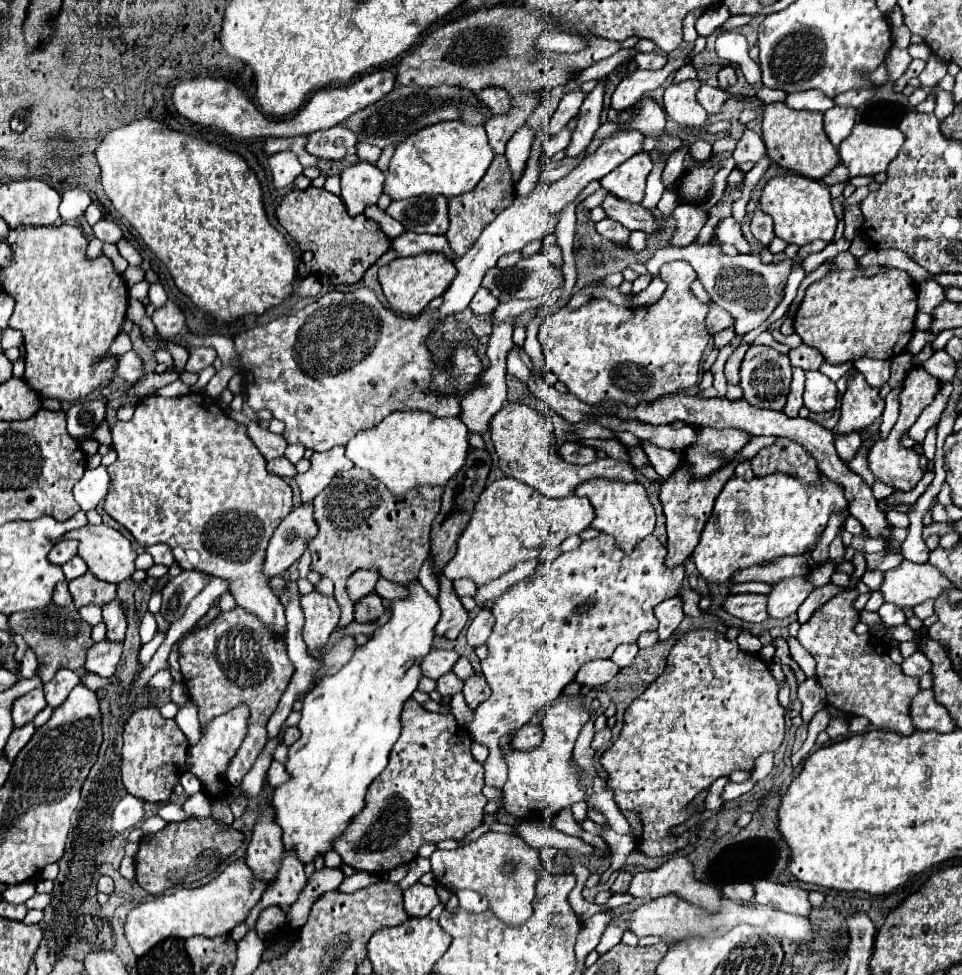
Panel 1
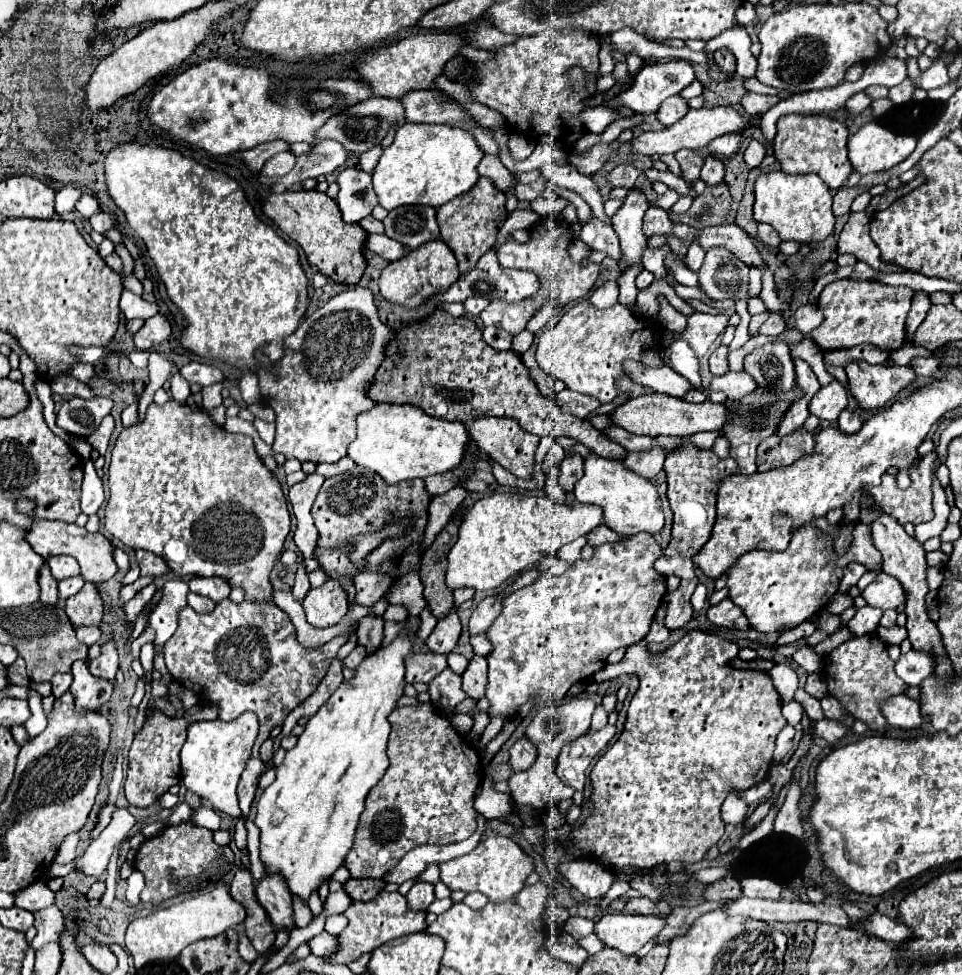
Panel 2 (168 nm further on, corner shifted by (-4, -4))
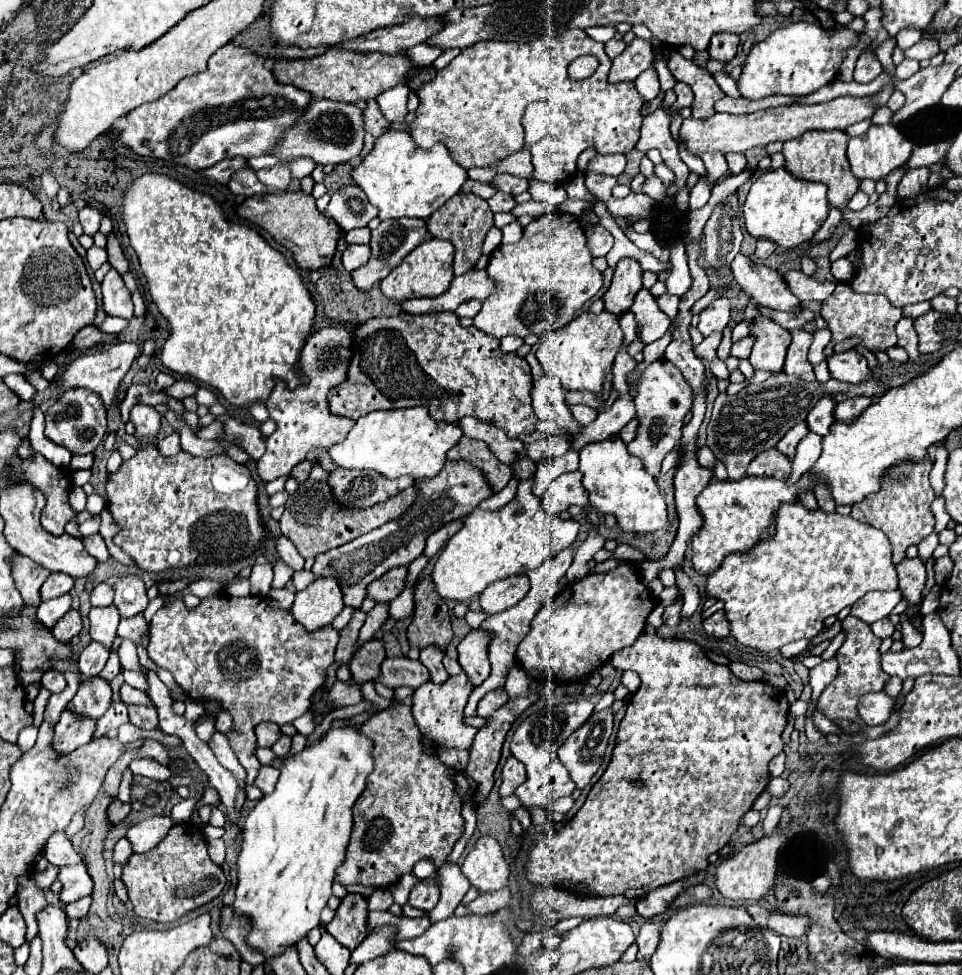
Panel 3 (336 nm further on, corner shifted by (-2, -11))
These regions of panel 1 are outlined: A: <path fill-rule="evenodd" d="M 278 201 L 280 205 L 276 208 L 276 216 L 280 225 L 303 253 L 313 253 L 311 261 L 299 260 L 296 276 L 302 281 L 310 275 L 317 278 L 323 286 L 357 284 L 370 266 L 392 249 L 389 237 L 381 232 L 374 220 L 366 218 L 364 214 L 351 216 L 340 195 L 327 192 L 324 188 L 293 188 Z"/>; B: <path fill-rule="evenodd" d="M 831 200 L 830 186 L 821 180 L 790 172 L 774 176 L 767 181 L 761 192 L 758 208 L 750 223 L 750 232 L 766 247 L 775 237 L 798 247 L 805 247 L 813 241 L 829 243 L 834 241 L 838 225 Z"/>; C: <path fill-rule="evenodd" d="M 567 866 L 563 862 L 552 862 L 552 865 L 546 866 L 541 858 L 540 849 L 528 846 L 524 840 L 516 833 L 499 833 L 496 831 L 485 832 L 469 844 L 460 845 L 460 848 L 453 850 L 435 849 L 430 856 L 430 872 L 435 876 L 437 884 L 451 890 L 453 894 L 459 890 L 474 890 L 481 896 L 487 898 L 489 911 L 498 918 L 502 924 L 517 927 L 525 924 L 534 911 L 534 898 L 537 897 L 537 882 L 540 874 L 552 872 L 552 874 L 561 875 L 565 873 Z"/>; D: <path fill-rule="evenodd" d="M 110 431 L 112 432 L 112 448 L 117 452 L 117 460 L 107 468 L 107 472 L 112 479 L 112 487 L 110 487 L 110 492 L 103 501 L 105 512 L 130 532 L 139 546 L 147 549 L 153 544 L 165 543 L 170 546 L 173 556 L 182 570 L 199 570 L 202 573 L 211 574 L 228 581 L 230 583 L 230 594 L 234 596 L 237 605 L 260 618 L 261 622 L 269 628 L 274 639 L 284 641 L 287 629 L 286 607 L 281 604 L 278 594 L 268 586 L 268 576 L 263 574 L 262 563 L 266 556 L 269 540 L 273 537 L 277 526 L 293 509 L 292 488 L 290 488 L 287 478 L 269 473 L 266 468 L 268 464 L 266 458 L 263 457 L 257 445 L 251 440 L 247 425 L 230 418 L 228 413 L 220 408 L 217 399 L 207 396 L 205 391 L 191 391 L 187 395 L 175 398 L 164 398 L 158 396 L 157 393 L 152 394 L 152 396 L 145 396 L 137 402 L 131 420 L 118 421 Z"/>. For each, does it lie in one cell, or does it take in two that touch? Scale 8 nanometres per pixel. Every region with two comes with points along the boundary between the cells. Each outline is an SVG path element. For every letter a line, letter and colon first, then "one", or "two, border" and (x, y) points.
A: one
B: two, border (758, 207), (772, 219), (775, 236)
C: one
D: one

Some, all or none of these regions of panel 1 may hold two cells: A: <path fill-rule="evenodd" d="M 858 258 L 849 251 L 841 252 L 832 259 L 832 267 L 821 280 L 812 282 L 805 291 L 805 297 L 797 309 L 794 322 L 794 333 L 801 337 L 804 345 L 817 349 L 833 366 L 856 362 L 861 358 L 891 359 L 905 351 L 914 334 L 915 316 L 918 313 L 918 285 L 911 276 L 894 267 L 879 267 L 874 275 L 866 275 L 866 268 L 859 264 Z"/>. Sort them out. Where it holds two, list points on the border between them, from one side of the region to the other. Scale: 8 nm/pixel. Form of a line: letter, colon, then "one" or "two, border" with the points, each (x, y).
A: one

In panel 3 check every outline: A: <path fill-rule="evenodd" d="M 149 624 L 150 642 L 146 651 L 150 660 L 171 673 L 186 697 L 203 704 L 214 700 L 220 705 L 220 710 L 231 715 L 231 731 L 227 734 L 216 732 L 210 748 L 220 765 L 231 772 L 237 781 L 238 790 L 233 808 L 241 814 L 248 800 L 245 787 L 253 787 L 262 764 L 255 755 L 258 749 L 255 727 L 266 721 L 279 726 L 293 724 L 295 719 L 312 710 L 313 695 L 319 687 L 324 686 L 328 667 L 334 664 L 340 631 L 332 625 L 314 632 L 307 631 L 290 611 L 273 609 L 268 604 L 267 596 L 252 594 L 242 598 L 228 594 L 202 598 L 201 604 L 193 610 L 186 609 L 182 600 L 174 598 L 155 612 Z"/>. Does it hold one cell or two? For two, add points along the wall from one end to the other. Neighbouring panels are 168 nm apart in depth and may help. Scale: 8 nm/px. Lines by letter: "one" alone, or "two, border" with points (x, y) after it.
A: two, border (226, 734), (230, 749), (244, 769), (244, 782), (246, 786)

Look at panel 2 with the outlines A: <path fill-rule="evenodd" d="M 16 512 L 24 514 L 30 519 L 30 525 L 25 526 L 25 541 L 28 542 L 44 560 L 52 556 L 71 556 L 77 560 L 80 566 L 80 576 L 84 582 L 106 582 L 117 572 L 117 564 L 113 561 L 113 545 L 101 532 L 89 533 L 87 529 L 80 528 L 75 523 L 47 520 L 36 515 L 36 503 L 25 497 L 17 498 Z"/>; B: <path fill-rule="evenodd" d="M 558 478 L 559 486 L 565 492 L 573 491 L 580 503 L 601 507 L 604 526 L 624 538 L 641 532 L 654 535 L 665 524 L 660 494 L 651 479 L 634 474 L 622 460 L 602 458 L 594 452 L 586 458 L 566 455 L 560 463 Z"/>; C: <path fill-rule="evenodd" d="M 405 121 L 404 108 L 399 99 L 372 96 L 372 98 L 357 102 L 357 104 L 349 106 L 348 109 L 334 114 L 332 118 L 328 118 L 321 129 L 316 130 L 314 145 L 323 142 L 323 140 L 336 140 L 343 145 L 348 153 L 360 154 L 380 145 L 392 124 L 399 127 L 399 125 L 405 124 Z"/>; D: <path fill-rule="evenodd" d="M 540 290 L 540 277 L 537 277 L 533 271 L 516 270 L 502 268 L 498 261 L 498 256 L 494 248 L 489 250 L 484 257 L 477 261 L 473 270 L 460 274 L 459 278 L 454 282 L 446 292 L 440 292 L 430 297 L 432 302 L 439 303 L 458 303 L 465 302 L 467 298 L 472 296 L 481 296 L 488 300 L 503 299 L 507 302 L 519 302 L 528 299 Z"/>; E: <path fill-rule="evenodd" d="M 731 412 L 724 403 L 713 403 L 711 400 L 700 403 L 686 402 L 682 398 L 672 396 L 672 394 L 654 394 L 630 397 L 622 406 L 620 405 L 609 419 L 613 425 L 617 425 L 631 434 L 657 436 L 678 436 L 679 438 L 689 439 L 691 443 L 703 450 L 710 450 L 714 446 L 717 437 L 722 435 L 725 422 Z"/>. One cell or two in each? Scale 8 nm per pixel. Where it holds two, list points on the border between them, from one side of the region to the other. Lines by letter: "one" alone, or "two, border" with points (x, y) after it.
A: one
B: two, border (584, 458), (582, 461), (583, 473), (574, 485), (573, 490)
C: one
D: one
E: two, border (719, 431), (717, 429), (698, 431), (687, 438)

